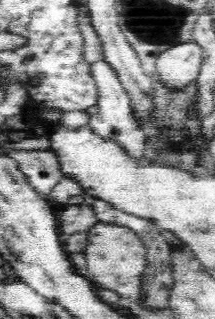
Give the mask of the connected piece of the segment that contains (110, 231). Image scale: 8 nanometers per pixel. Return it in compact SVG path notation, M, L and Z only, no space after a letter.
M96 221L86 229L85 269L91 274L93 284L117 291L136 301L139 291L139 277L146 267L146 248L142 240L125 225Z

